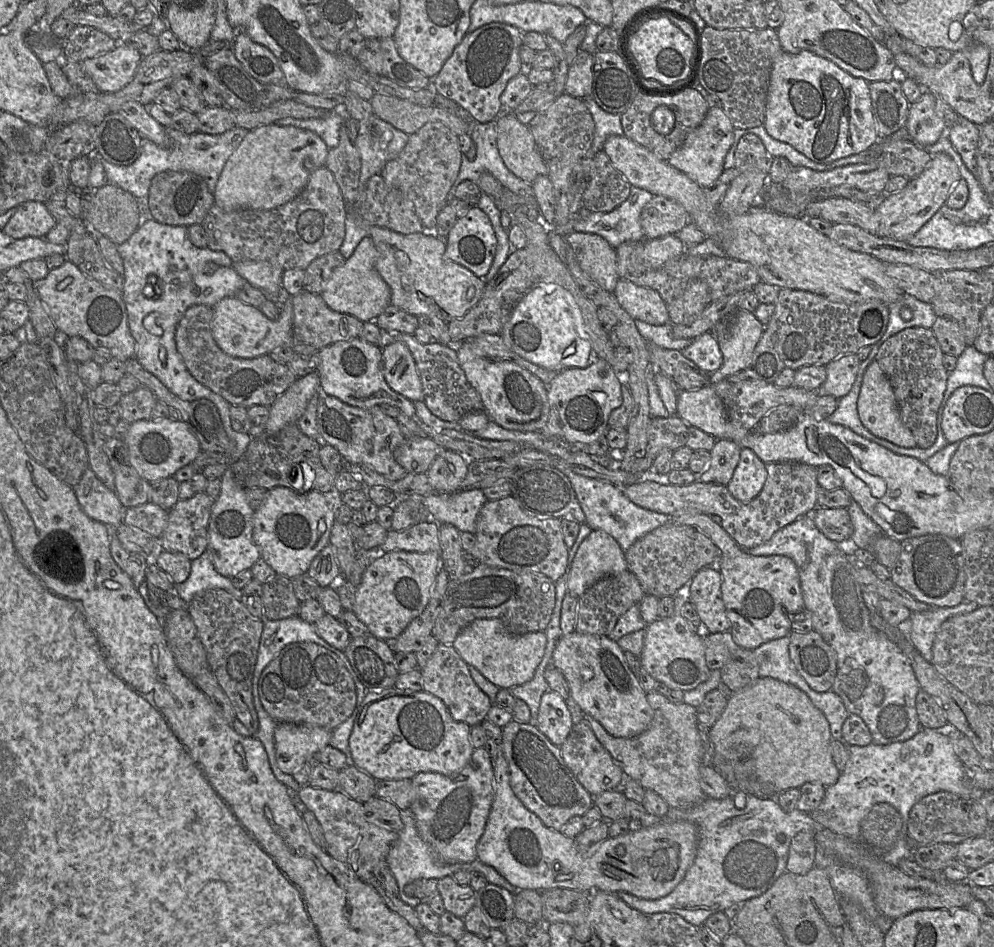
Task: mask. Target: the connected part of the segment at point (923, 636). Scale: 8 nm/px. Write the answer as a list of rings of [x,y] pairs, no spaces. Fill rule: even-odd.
[[[962,601],[953,607],[933,607],[923,612],[912,612],[909,640],[922,657],[931,662],[933,642],[942,623],[954,615],[970,613],[978,607],[975,602]]]

